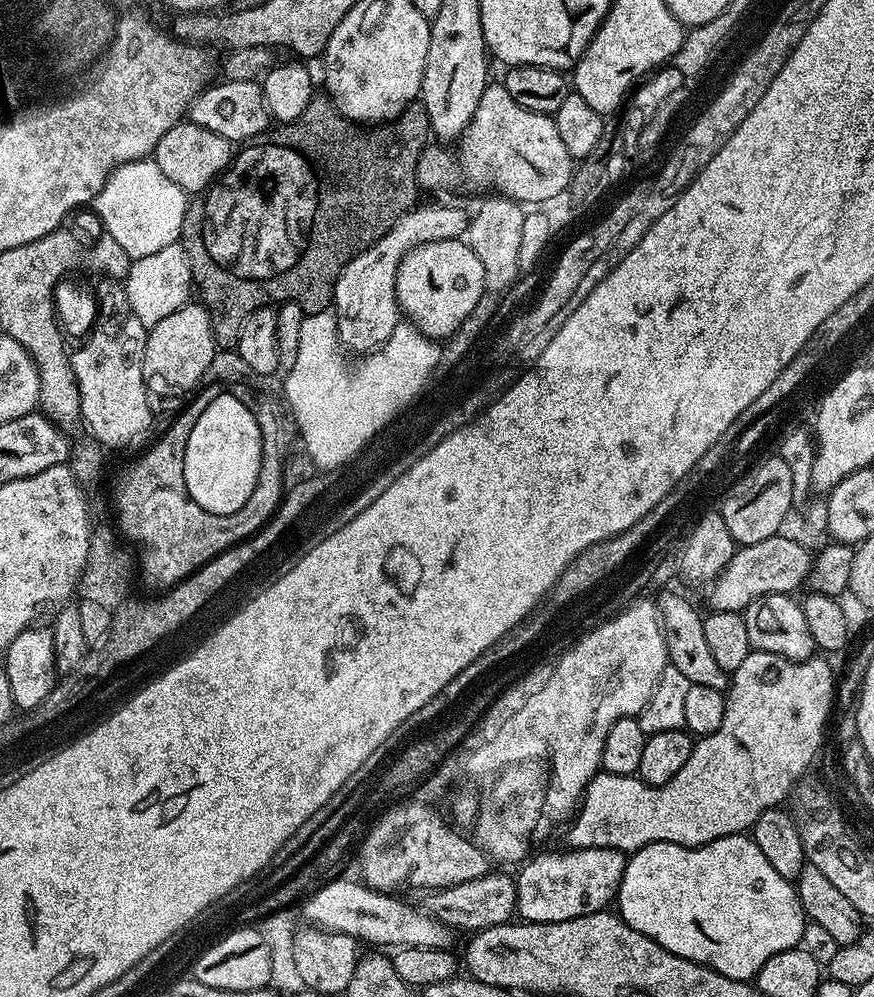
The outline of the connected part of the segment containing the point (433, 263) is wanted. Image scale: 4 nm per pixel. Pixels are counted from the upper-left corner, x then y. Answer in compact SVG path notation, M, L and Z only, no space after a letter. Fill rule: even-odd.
M460 238L412 248L396 273L396 299L401 313L433 338L451 337L462 318L478 306L478 298L482 298L485 290L486 270L478 254Z

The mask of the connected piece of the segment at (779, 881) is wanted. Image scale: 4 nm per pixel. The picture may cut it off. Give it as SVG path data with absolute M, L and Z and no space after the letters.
M751 835L718 838L697 848L654 842L631 853L627 862L618 893L618 915L634 930L657 940L670 954L707 964L726 978L751 981L771 956L799 945L806 917L795 883L770 866Z

